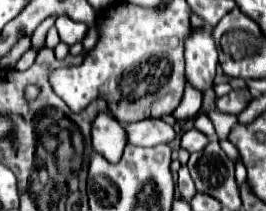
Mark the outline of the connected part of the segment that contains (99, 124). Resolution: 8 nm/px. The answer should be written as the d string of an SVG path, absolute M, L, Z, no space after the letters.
M100 112L92 124L92 146L112 164L122 158L126 146L126 132L108 112Z

